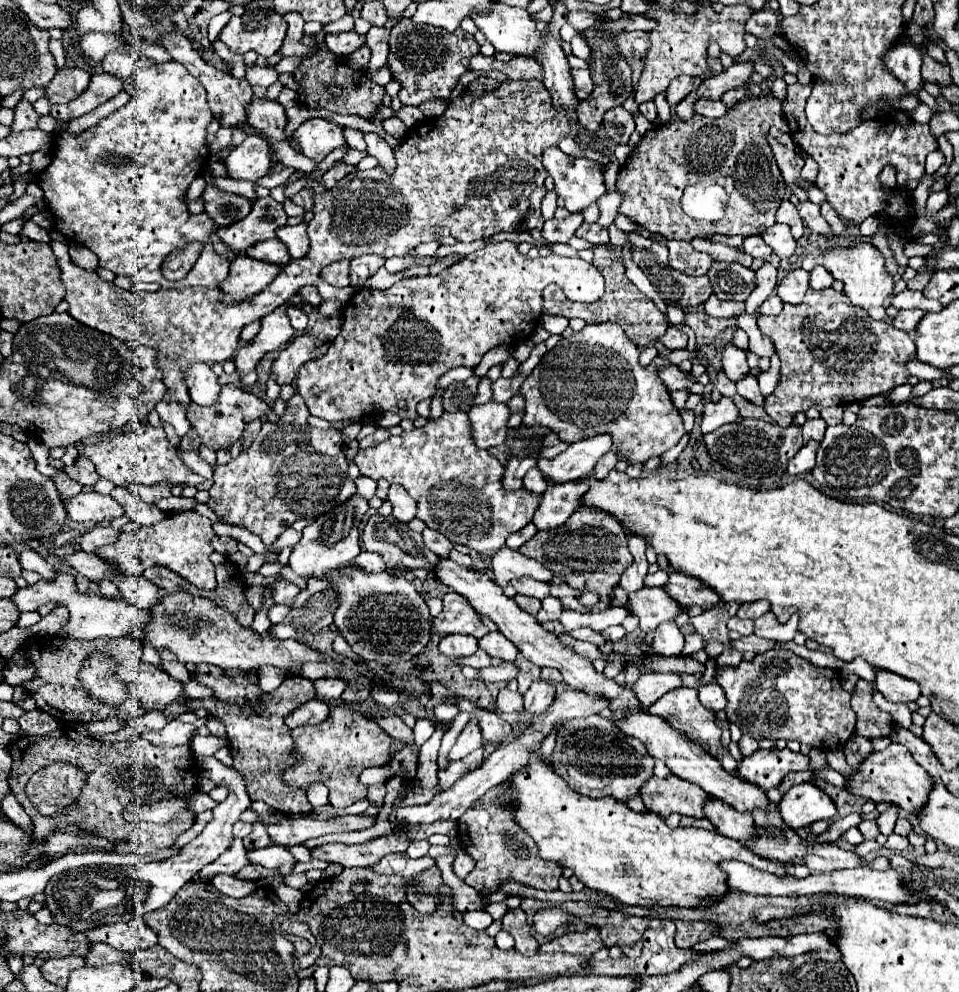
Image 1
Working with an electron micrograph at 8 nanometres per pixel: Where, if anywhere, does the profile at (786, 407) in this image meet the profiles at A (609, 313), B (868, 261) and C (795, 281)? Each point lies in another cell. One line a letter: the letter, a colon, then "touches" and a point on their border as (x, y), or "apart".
A: apart
B: touches (864, 310)
C: touches (793, 304)

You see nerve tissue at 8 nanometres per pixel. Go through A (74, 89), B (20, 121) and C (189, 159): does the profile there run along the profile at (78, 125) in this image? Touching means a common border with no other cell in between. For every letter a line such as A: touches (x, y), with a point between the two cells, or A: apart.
A: apart
B: apart
C: touches (101, 118)

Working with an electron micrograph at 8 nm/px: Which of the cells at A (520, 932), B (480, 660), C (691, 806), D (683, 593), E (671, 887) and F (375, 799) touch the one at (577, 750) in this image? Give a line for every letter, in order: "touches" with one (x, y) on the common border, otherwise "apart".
A: apart
B: apart
C: touches (643, 783)
D: apart
E: touches (578, 791)
F: apart

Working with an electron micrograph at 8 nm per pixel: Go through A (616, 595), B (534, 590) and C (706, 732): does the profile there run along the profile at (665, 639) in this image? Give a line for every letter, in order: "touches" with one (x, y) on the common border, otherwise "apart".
A: apart
B: apart
C: apart

